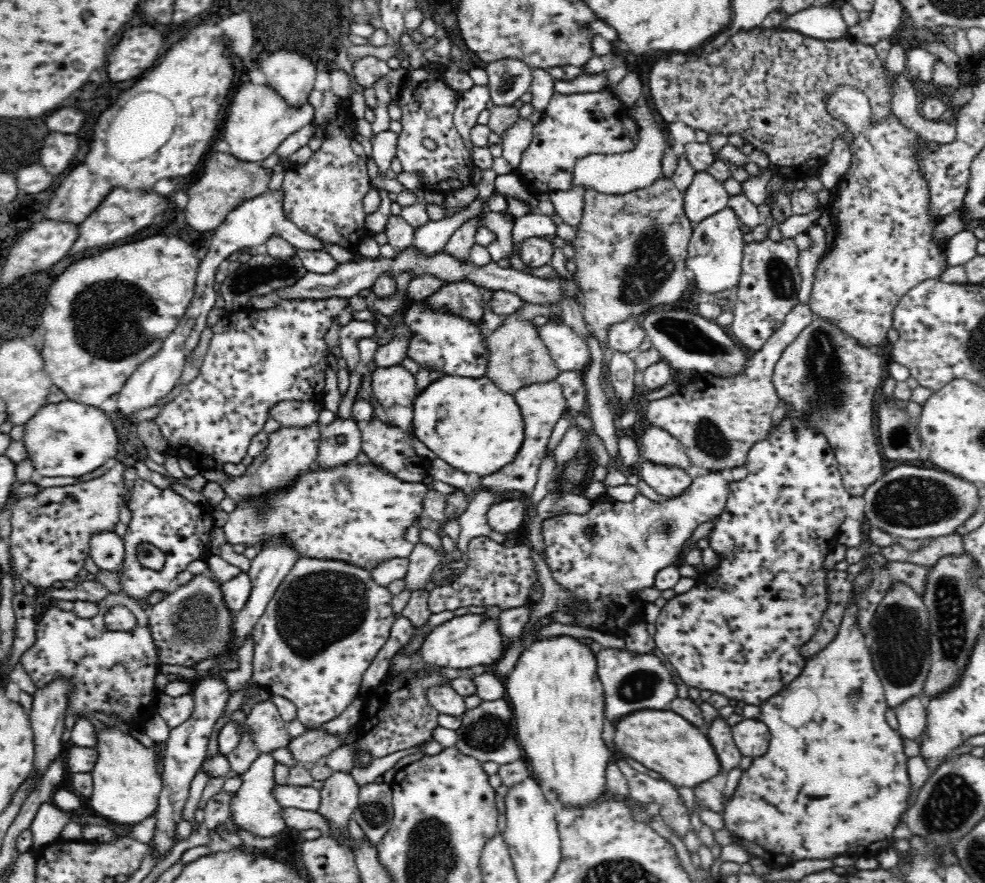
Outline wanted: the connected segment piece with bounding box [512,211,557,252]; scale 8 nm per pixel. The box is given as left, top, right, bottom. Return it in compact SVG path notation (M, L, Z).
M538 211L534 214L528 214L528 216L514 221L512 252L519 251L522 242L526 240L526 238L539 237L545 239L546 236L556 235L556 232L557 224L550 216Z

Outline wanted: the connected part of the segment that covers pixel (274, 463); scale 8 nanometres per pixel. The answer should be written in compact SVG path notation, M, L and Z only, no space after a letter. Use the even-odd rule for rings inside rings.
M319 421L305 427L280 426L274 432L267 434L268 445L252 459L242 476L227 475L222 468L200 470L207 482L216 482L225 492L225 496L235 501L246 497L259 497L276 489L292 484L298 476L302 476L316 461L320 452L322 424Z

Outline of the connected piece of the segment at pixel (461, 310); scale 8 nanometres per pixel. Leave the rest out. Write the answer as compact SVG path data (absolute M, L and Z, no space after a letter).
M471 282L447 283L436 292L421 301L423 308L431 312L441 312L442 314L452 314L459 316L462 320L467 320L474 326L481 326L482 315L481 289Z

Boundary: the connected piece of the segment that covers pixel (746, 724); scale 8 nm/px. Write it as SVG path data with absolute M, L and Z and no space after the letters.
M744 719L731 729L734 742L742 756L754 759L766 754L771 734L761 721Z

